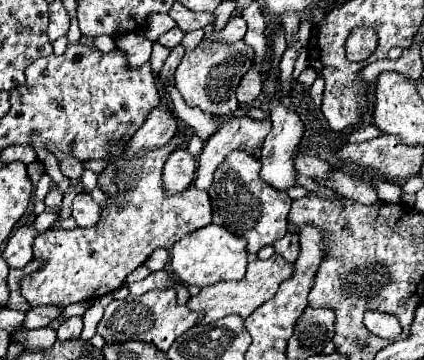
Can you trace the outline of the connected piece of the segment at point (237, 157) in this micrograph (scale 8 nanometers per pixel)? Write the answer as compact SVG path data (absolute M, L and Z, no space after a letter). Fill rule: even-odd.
M231 151L231 155L227 155L227 159L215 171L213 183L207 189L213 207L213 223L245 237L249 253L257 253L261 247L271 245L275 239L281 239L287 233L287 213L293 201L285 191L263 183L259 171L261 161L253 159L247 151Z

